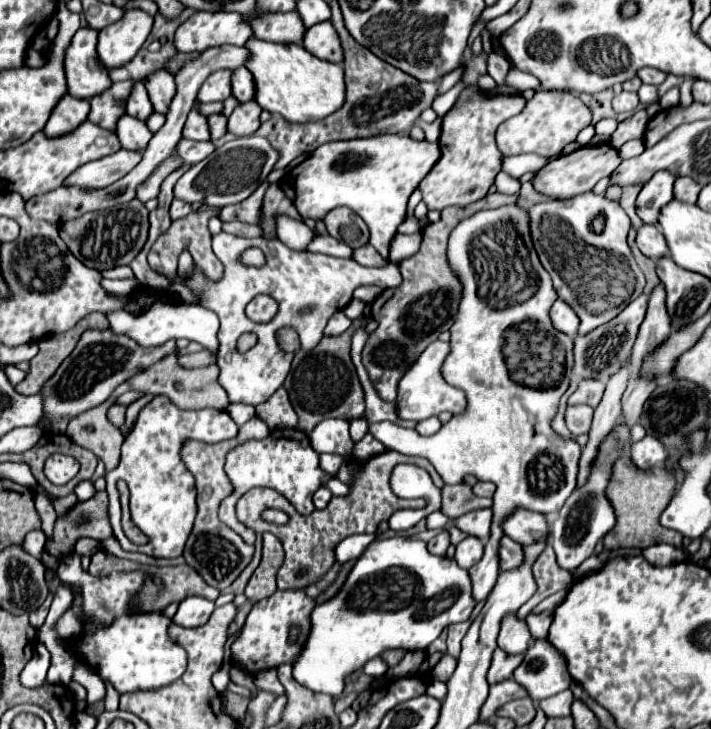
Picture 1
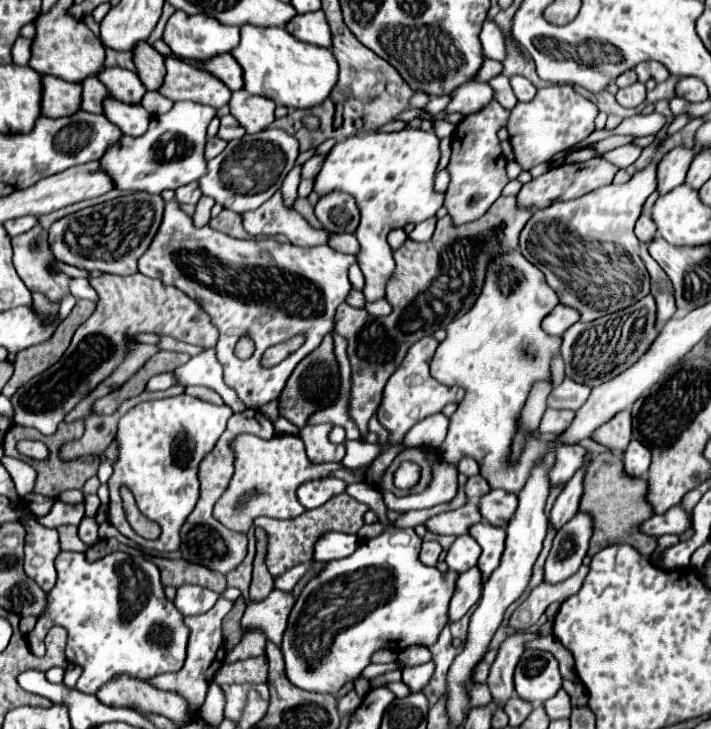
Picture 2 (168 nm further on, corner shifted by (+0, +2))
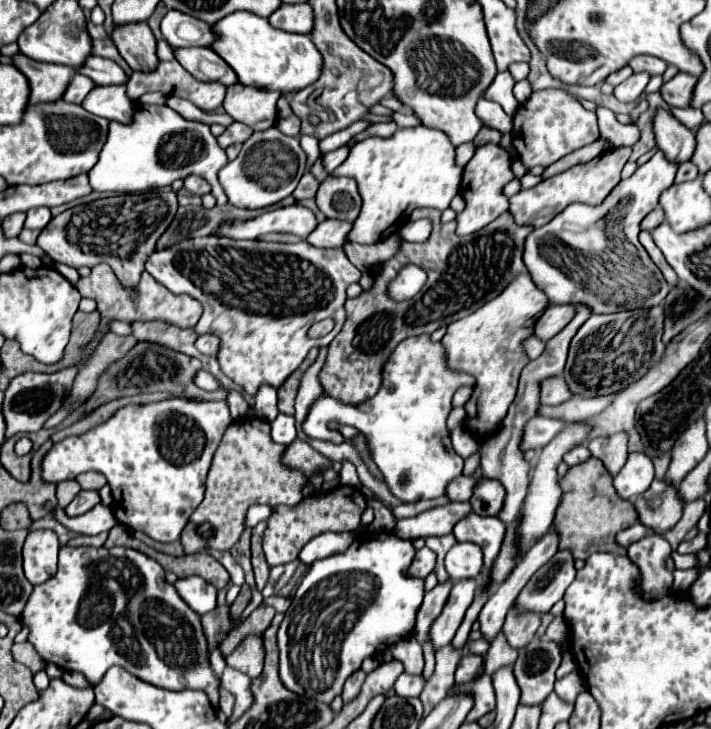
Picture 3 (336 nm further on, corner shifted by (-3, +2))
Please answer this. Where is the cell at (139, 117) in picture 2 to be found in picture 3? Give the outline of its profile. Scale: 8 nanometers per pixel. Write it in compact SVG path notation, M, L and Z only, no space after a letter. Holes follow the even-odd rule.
M110 85L110 87L94 87L90 95L82 101L82 107L98 117L130 123L132 121L132 99L126 95L126 85Z

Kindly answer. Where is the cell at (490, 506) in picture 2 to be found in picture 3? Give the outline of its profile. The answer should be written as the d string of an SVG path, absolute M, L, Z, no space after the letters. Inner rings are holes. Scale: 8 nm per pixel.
M480 479L478 487L474 487L474 499L470 499L470 505L478 515L498 515L498 511L502 509L504 497L506 497L506 491L498 481Z

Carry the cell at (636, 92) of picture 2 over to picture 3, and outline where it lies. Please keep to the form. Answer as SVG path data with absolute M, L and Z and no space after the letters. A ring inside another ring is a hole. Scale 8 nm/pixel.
M646 71L632 73L626 81L622 81L622 83L614 89L614 97L616 97L618 101L636 101L636 99L644 93L648 81L650 81L650 75L646 75Z

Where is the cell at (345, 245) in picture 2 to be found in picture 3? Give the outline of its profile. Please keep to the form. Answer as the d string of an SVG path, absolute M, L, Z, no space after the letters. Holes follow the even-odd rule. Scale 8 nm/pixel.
M324 219L316 225L316 229L306 237L306 241L314 247L342 247L346 243L346 235L350 231L352 223L340 221L340 219Z

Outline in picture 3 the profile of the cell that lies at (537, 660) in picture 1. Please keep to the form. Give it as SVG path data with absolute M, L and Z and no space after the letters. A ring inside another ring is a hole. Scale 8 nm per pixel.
M532 639L526 647L518 649L518 659L512 669L520 687L522 705L542 705L554 691L554 673L560 659L562 649L550 639Z

